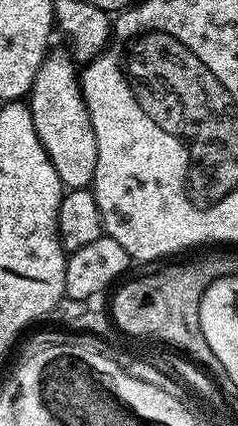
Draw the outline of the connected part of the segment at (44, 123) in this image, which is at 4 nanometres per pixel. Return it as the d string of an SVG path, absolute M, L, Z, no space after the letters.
M52 48L44 57L33 79L33 87L29 94L29 108L33 115L33 127L37 127L37 139L41 139L53 163L53 171L57 171L61 183L68 190L86 189L94 182L97 171L97 139L93 135L93 123L89 119L89 111L83 98L83 87L76 62L72 61L70 53L62 48L59 49Z

